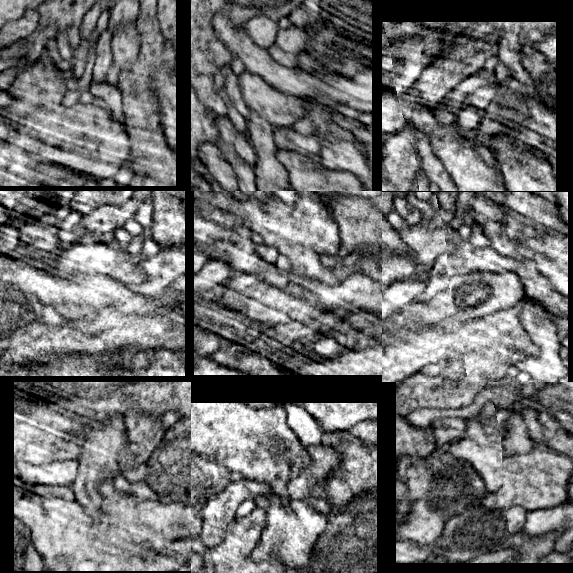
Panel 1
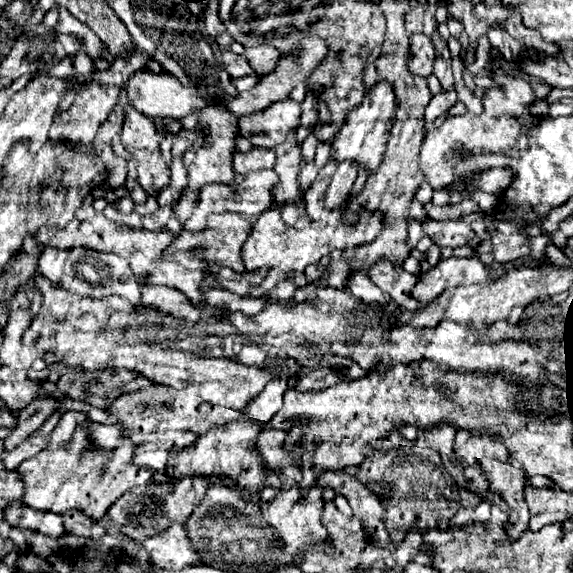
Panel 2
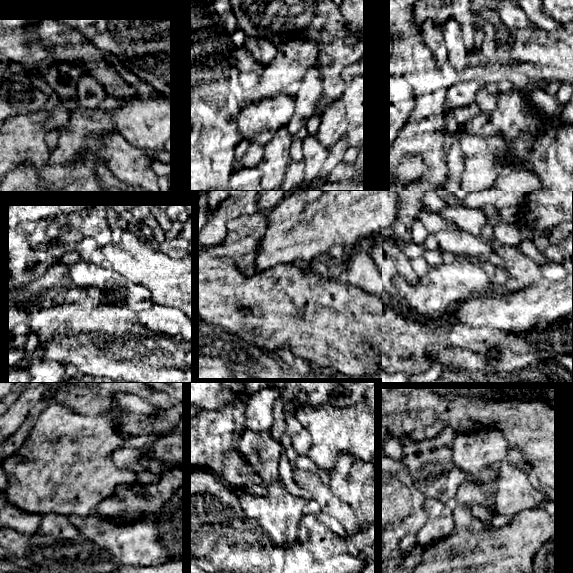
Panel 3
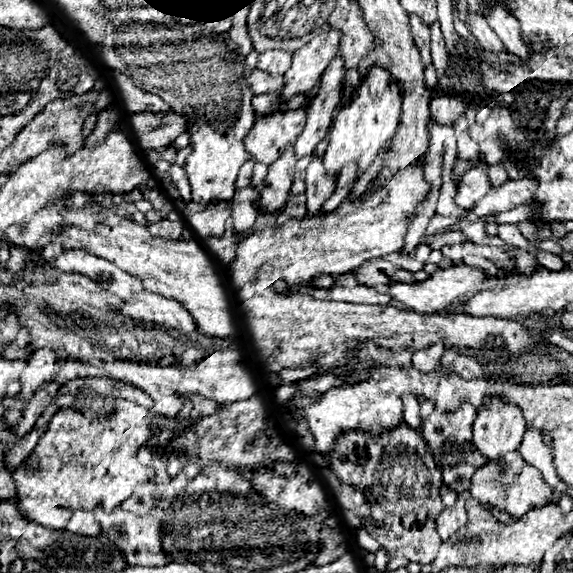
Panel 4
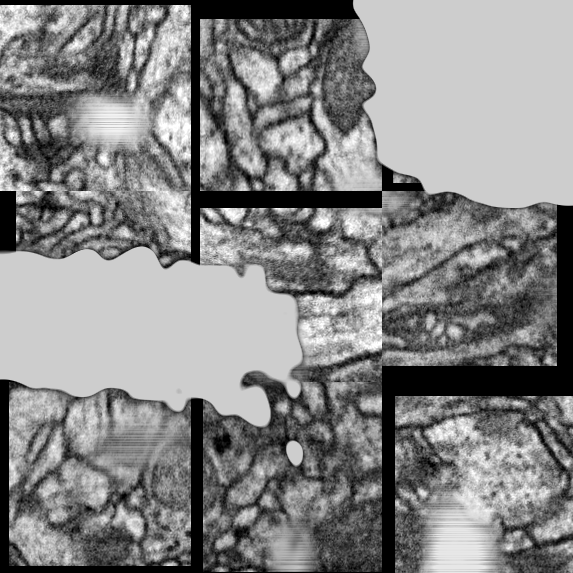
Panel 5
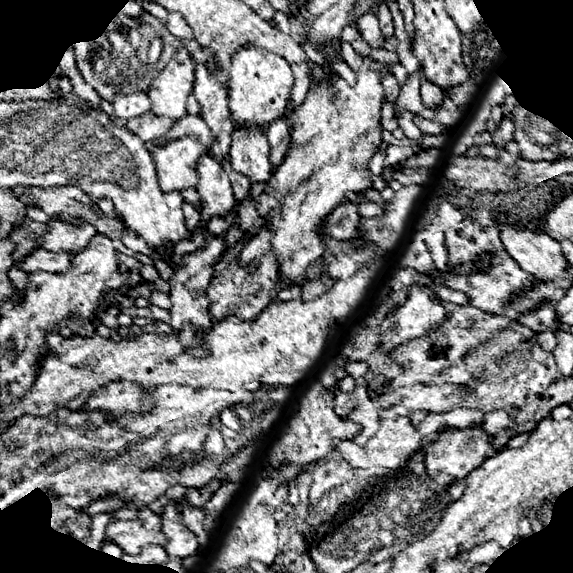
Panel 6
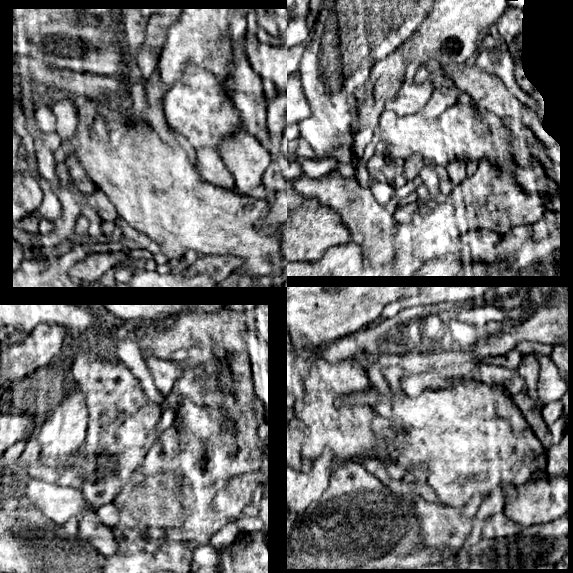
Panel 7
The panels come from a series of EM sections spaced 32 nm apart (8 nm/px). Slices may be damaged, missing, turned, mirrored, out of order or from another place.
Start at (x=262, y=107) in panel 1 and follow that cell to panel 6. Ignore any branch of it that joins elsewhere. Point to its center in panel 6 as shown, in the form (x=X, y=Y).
(x=176, y=163)

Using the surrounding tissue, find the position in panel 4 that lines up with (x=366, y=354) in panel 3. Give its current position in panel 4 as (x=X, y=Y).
(x=352, y=346)

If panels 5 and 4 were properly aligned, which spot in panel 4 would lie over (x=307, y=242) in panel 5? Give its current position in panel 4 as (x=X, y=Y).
(x=250, y=238)

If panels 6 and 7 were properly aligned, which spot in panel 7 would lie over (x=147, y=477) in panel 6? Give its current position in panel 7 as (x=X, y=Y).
(x=535, y=323)

